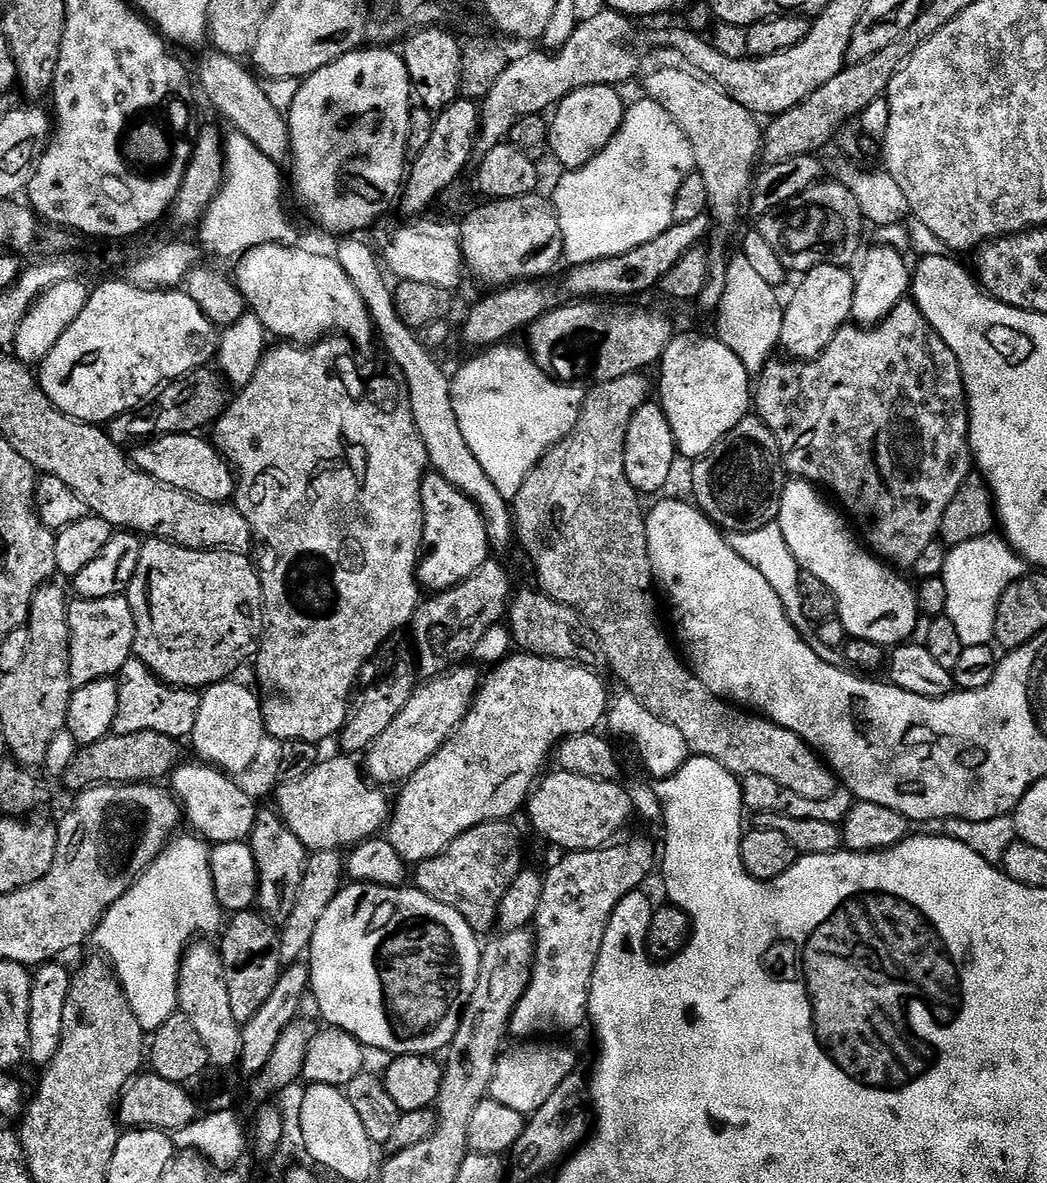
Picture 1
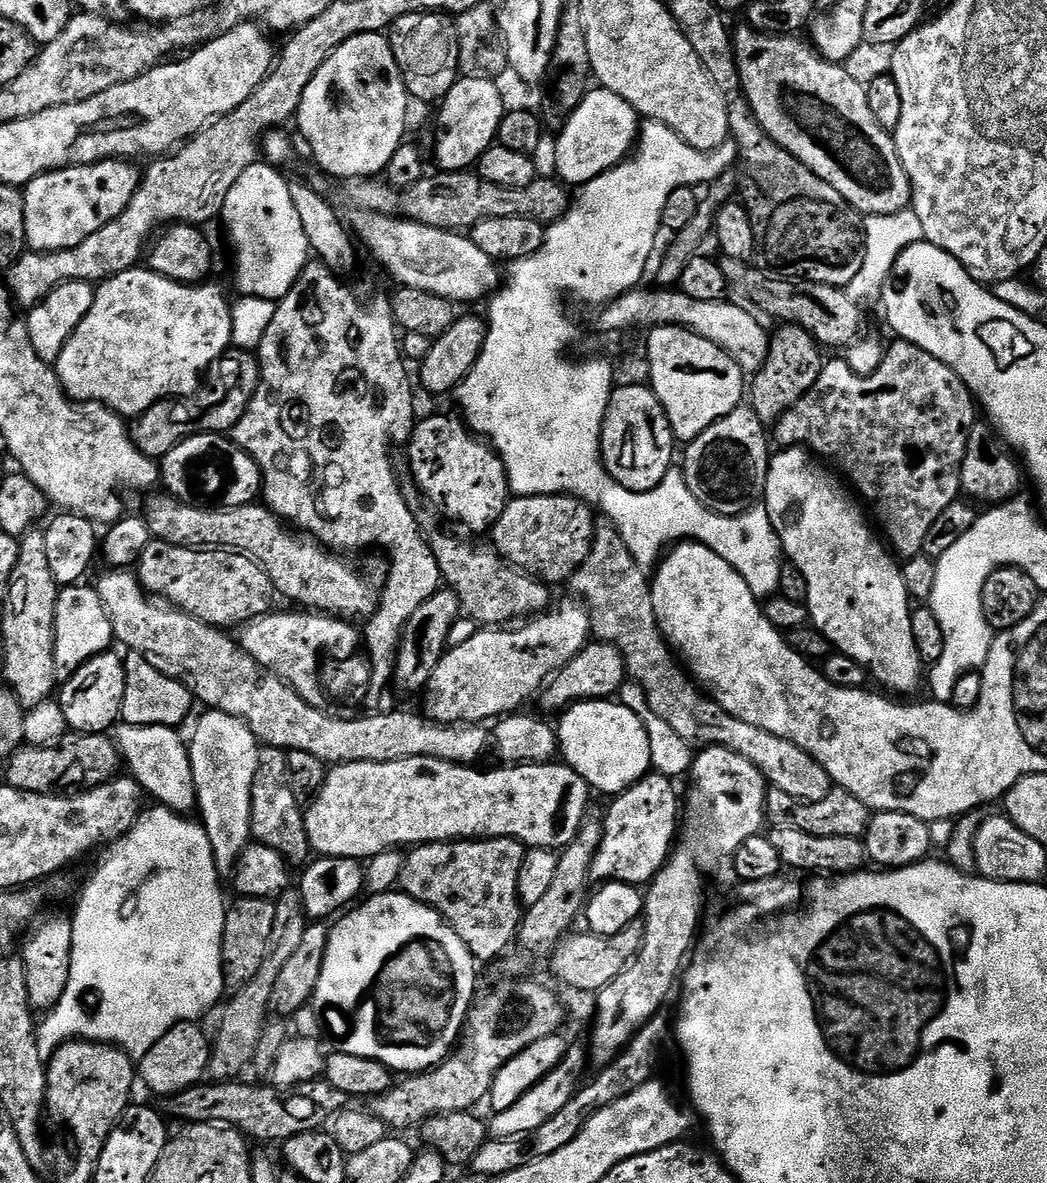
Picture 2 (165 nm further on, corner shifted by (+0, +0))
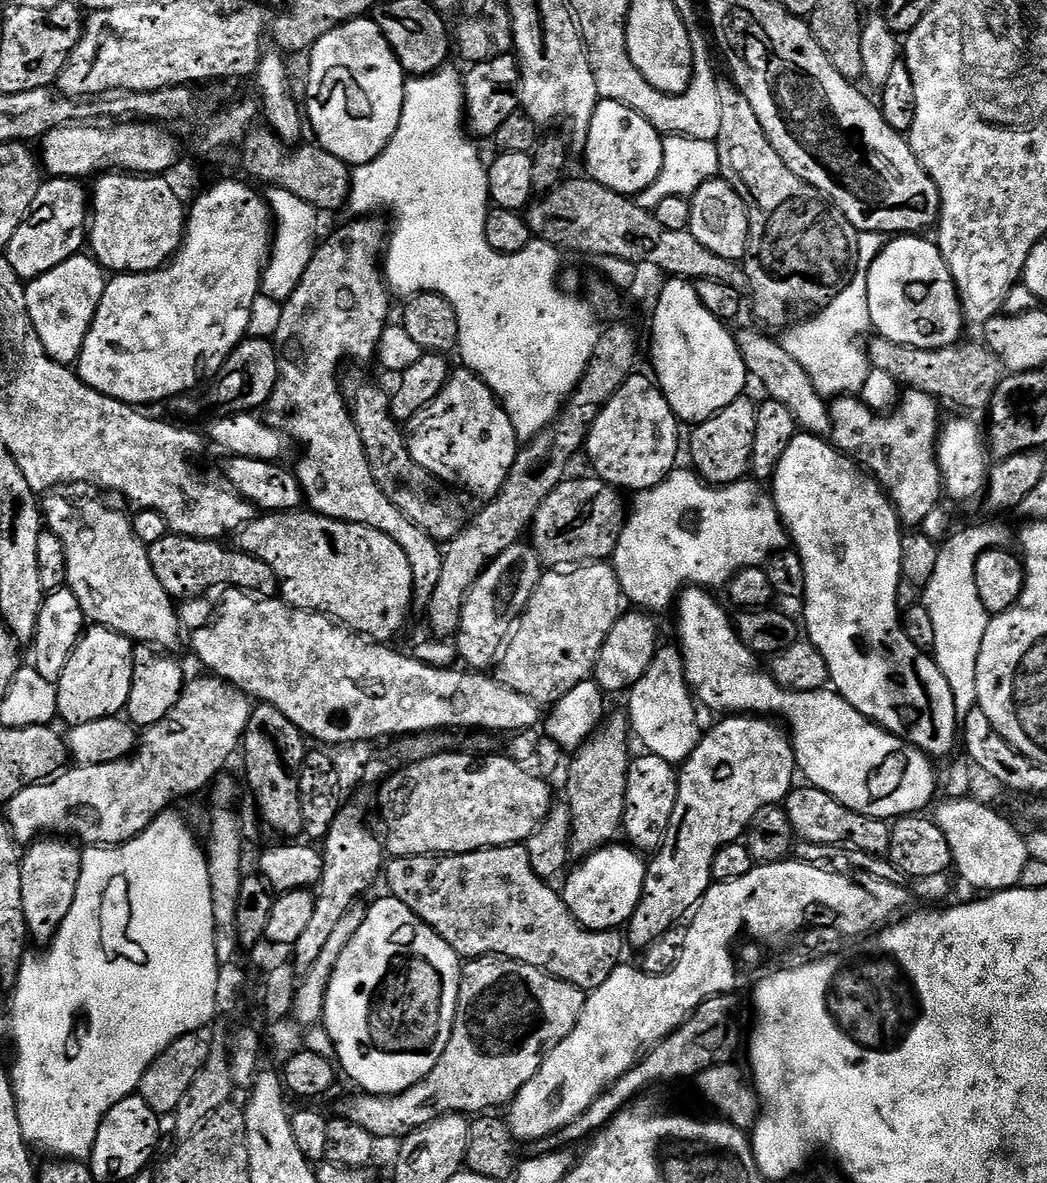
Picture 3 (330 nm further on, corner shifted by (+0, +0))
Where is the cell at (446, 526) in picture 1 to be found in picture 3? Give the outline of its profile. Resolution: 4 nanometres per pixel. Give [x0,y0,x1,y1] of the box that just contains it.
[406,368,522,502]

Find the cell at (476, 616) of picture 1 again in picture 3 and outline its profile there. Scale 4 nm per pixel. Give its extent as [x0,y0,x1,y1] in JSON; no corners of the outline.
[530,478,626,570]

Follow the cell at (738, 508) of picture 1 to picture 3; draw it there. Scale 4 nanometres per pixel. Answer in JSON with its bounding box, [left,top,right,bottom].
[692,396,757,486]

